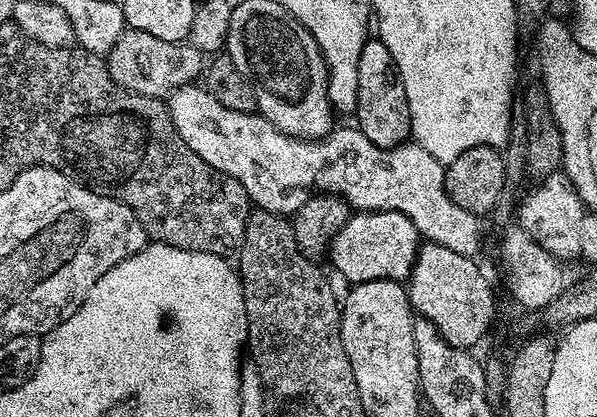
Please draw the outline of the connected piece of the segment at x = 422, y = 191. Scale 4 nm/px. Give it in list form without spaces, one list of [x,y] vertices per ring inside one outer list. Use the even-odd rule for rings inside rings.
[[[202,85],[176,89],[168,96],[168,106],[172,125],[176,125],[184,145],[188,145],[188,149],[192,149],[192,153],[196,153],[196,157],[203,159],[213,171],[240,181],[255,208],[283,217],[293,217],[315,194],[316,189],[321,188],[327,195],[339,195],[355,212],[404,213],[404,217],[416,225],[419,236],[425,242],[444,245],[452,249],[452,253],[477,256],[479,216],[468,213],[468,209],[460,209],[460,205],[448,197],[445,166],[418,143],[407,141],[398,147],[377,147],[354,125],[339,126],[321,141],[297,139],[276,129],[260,114],[245,115],[220,105],[220,101],[216,101],[216,97],[212,97],[212,93]]]

